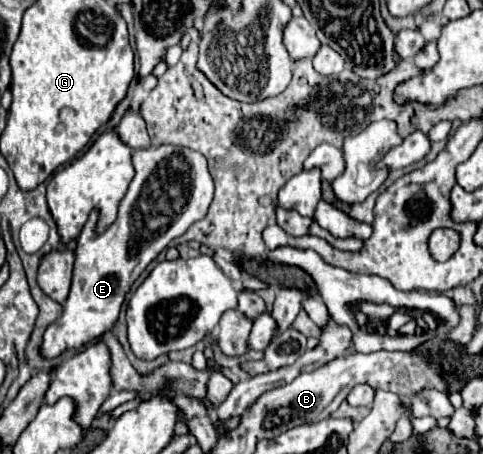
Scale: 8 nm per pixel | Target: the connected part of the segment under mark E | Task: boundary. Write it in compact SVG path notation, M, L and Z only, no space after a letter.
M159 146L159 148L135 150L133 166L135 166L135 176L133 176L125 196L119 202L117 220L103 234L95 236L97 214L91 214L85 228L81 230L81 234L77 238L71 292L63 304L63 314L53 324L49 324L43 334L43 342L39 346L39 354L43 358L57 358L61 352L75 348L75 346L85 346L93 340L99 340L105 332L113 330L117 324L117 318L119 318L121 304L123 304L125 294L129 292L131 284L149 266L149 262L153 258L157 258L157 254L169 246L171 240L185 234L189 230L189 226L195 224L197 220L203 220L211 206L215 184L213 184L213 178L209 174L207 160L203 158L203 154L189 150L189 148L181 148L181 146Z

